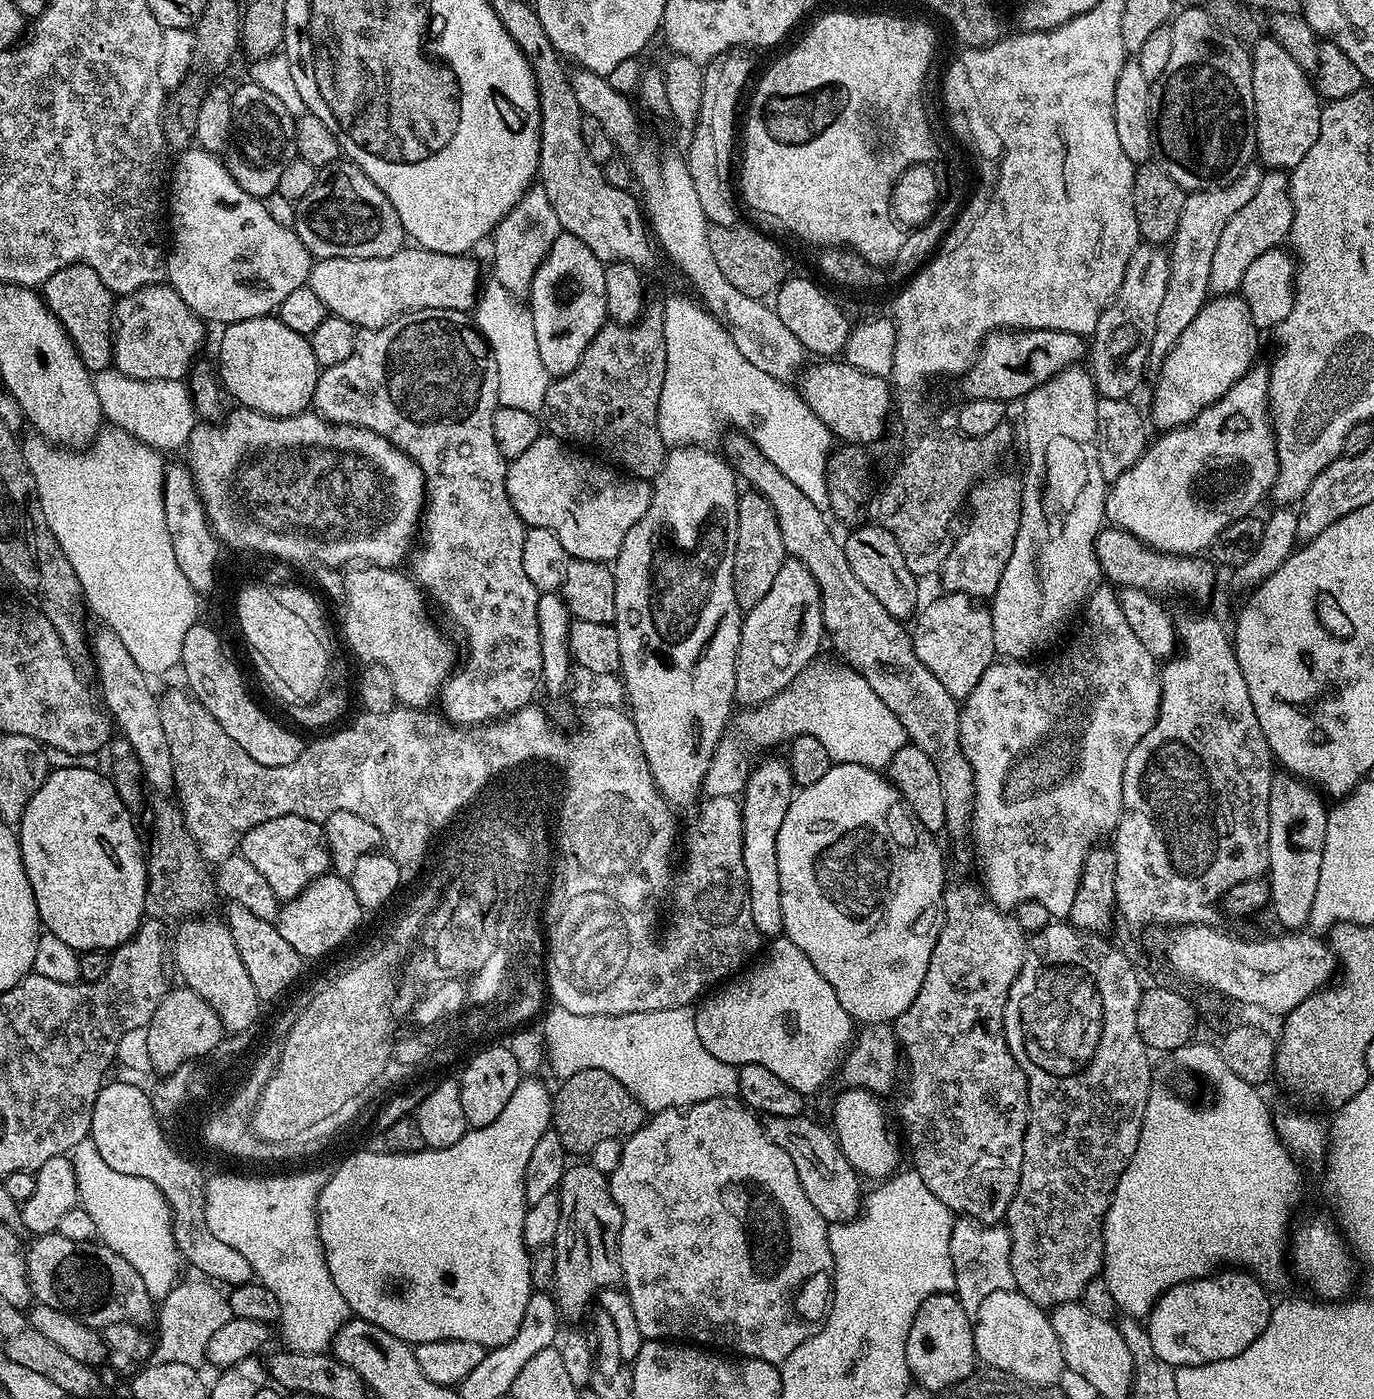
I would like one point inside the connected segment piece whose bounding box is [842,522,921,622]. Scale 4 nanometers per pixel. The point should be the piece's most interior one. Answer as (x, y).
(874, 555)

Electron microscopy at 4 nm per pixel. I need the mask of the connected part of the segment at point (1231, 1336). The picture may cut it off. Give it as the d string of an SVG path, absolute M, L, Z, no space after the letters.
M1220 1270L1166 1290L1146 1317L1154 1354L1175 1369L1202 1366L1242 1354L1270 1322L1274 1300L1267 1291L1247 1270Z

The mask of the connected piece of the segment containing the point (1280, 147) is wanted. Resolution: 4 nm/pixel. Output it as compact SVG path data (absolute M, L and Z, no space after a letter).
M1261 35L1250 48L1254 82L1256 156L1268 170L1291 170L1306 158L1310 146L1318 142L1322 100L1309 73L1271 35Z

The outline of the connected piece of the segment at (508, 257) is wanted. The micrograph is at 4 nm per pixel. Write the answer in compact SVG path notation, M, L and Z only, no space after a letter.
M533 186L525 192L517 204L498 222L498 226L492 230L490 243L492 243L492 272L495 283L502 285L511 296L523 297L532 287L532 279L538 270L538 266L546 258L550 246L554 244L554 238L561 234L558 214L554 214L554 206L550 206L550 198L546 198L546 190L539 186Z

